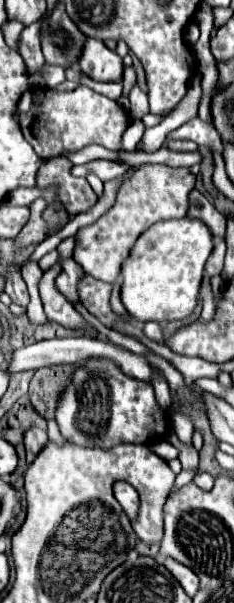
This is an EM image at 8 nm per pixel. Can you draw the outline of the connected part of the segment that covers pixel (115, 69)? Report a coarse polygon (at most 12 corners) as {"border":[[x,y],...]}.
{"border":[[87,39],[81,71],[95,81],[119,81],[121,57]]}

